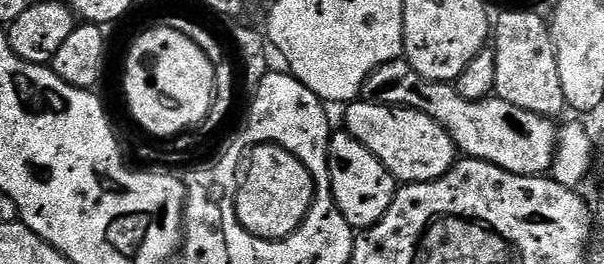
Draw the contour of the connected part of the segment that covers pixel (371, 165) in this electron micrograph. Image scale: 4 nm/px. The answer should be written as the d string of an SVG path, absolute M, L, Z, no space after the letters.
M345 129L336 130L329 141L329 173L337 209L341 209L351 227L366 229L385 217L395 196L397 181L389 169L385 169L385 165L381 165L381 161L369 153L369 149L365 149L365 145L361 145L361 141L357 141L357 137Z

